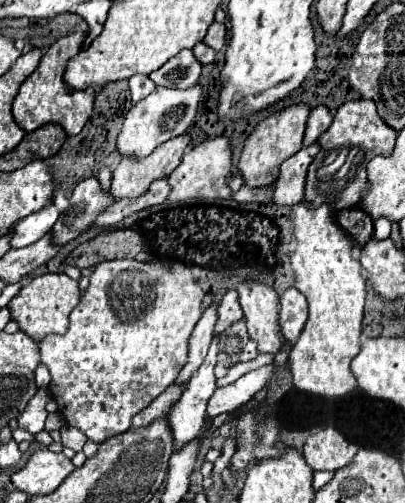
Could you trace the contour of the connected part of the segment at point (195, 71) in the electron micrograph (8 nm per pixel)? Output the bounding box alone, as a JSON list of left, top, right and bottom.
[150,49,202,89]

